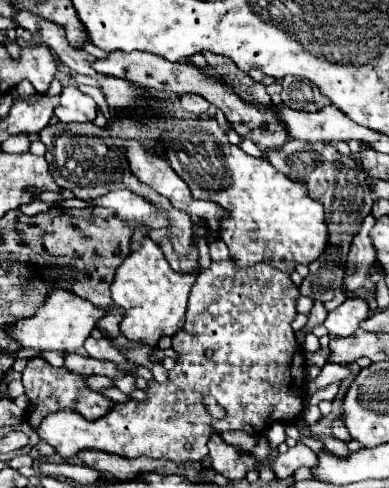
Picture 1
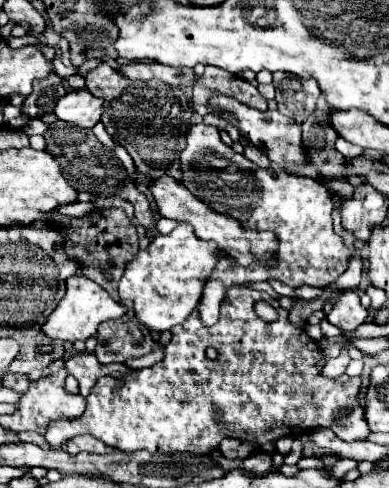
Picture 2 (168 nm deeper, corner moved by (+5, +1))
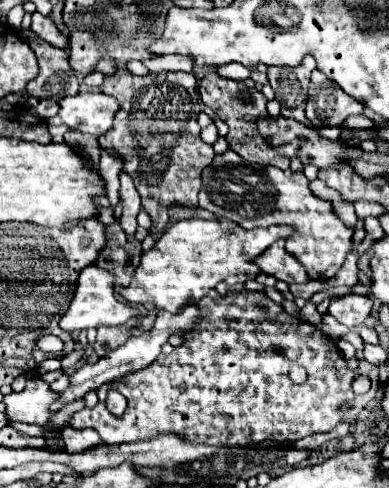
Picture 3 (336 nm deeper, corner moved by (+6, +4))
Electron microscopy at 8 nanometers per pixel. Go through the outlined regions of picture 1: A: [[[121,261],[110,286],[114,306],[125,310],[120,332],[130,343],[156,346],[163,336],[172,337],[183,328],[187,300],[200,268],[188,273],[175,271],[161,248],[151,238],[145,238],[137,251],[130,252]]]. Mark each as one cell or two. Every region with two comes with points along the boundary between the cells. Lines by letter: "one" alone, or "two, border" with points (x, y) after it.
A: one

